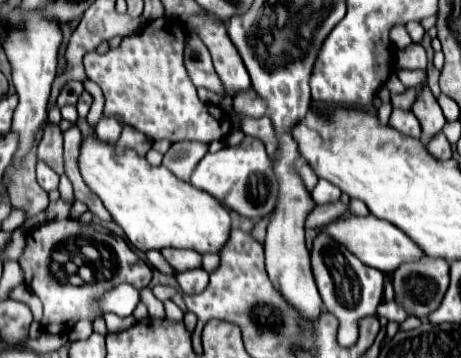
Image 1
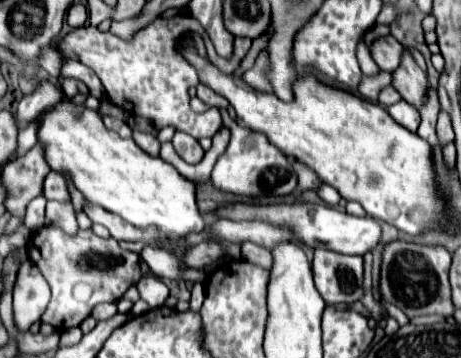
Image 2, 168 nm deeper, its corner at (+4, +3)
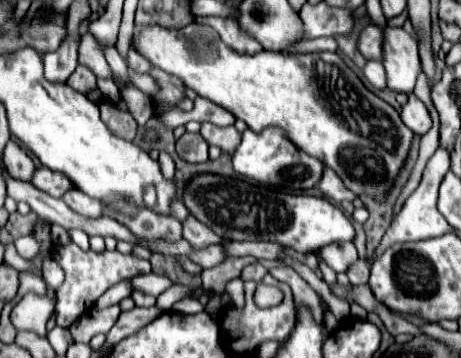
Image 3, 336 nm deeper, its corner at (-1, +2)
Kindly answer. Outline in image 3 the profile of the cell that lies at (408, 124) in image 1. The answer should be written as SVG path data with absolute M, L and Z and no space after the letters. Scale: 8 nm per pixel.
M410 94L408 102L402 106L400 118L418 136L424 136L432 128L432 118L430 118L430 112L428 112L426 104L414 94Z

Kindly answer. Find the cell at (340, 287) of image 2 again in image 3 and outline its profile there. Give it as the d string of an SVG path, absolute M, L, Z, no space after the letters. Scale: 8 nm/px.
M334 242L318 252L334 272L346 272L346 268L358 258L354 242Z

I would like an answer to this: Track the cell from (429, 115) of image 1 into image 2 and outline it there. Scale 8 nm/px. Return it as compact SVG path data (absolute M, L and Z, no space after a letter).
M409 51L403 55L399 69L393 73L393 87L409 105L417 109L421 109L423 103L427 101L427 91L429 91L427 73L417 67Z

